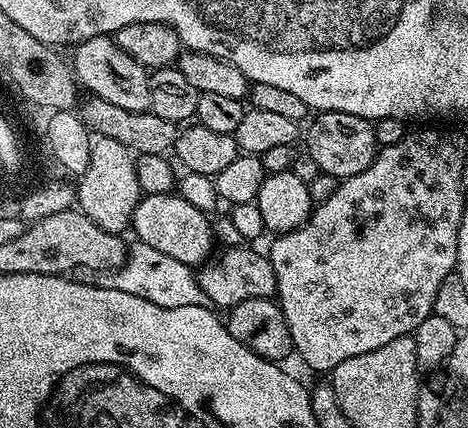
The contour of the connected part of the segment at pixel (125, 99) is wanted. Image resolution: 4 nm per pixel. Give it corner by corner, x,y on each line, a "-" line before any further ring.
112,35
96,36
85,40
72,49
71,67
78,85
86,88
89,96
97,96
103,102
111,102
111,106
119,106
119,110
128,112
149,111
149,78
150,73
135,58
123,54
119,50
116,39

